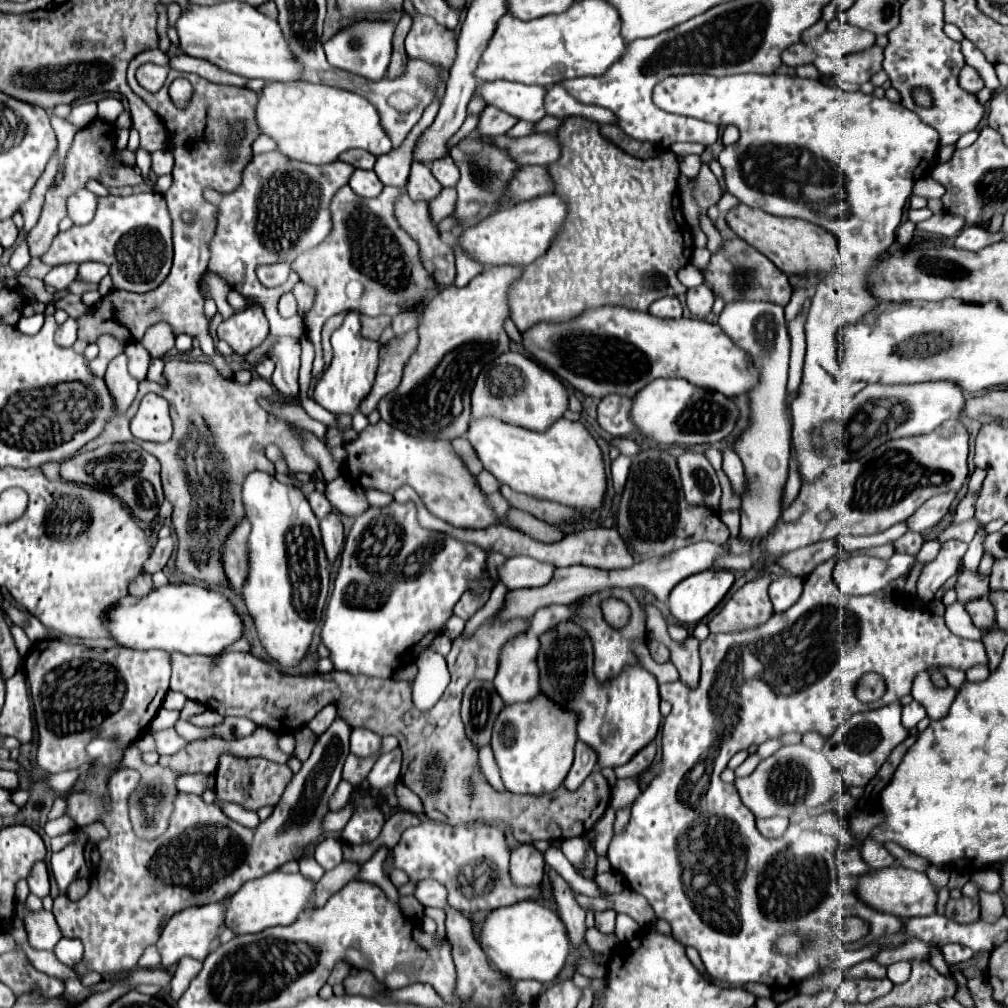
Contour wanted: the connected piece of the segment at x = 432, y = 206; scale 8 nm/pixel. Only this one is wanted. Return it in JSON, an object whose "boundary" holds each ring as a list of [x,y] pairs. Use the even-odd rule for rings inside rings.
{"boundary":[[[443,188],[441,194],[429,202],[429,210],[431,210],[431,218],[433,222],[439,222],[443,218],[447,218],[451,212],[453,212],[453,206],[455,206],[455,188]]]}

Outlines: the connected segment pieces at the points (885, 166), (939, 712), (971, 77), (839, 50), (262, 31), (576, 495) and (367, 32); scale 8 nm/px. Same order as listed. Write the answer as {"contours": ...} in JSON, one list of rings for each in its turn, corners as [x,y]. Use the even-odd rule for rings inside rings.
{"contours":[[[[689,74],[689,76],[671,76],[669,80],[663,80],[661,84],[655,86],[653,90],[653,102],[663,108],[665,112],[673,112],[673,114],[681,114],[681,116],[691,116],[691,118],[701,118],[705,122],[729,122],[735,124],[741,132],[739,140],[727,148],[723,148],[719,152],[719,164],[725,170],[725,186],[727,190],[739,198],[741,204],[753,206],[753,208],[761,208],[769,214],[775,216],[795,216],[795,218],[805,218],[811,220],[813,224],[819,224],[827,230],[831,230],[841,246],[841,256],[839,256],[839,268],[835,274],[827,276],[819,286],[817,292],[811,300],[811,308],[805,320],[805,334],[807,334],[807,354],[805,354],[805,368],[803,368],[803,380],[801,380],[801,388],[799,388],[799,396],[793,400],[791,404],[791,414],[793,414],[793,444],[797,450],[797,462],[799,462],[799,470],[803,476],[803,482],[813,480],[817,476],[821,476],[831,462],[823,460],[823,456],[813,450],[813,440],[811,440],[811,430],[817,428],[821,422],[831,420],[835,416],[837,408],[837,372],[841,372],[841,344],[839,344],[839,332],[849,328],[849,326],[857,326],[859,322],[863,322],[863,318],[879,306],[877,296],[873,296],[873,290],[869,288],[869,278],[867,272],[869,268],[873,268],[873,264],[879,264],[879,260],[883,258],[883,254],[889,250],[889,246],[895,242],[895,230],[901,222],[901,214],[903,214],[903,206],[907,202],[907,198],[911,196],[913,184],[915,180],[923,178],[925,174],[929,174],[933,162],[937,162],[937,148],[939,148],[939,134],[935,132],[935,128],[923,124],[915,112],[909,112],[905,106],[889,102],[887,98],[875,98],[863,92],[843,92],[835,86],[825,86],[819,80],[805,80],[805,78],[791,78],[791,76],[781,76],[781,74],[771,74],[771,76],[763,76],[763,74],[735,74],[735,76],[725,76],[725,78],[715,78],[709,74]]],[[[921,674],[919,678],[915,678],[911,694],[915,698],[919,698],[919,704],[927,710],[927,716],[931,720],[945,718],[955,700],[955,690],[953,688],[941,690],[937,686],[933,686],[933,682],[929,680],[929,674]]],[[[965,66],[965,68],[961,70],[961,74],[959,74],[959,84],[961,84],[963,90],[973,92],[973,94],[977,94],[977,92],[983,88],[983,80],[979,78],[979,74],[977,74],[971,66]]],[[[843,24],[843,30],[827,30],[809,44],[817,54],[823,54],[829,58],[843,58],[851,52],[865,50],[865,48],[873,46],[875,36],[857,26]]],[[[225,2],[215,6],[193,6],[181,14],[175,24],[183,52],[209,60],[223,70],[245,78],[263,78],[269,82],[301,82],[303,68],[297,64],[277,20],[257,12],[245,2]]],[[[485,416],[471,420],[465,436],[475,448],[483,468],[517,492],[571,508],[597,508],[603,500],[605,468],[601,450],[581,422],[559,418],[547,432],[533,432]]],[[[355,20],[353,24],[341,28],[323,44],[327,60],[335,68],[343,68],[347,72],[365,76],[369,80],[381,80],[387,74],[387,66],[391,60],[393,32],[395,32],[395,22],[391,20]]]]}

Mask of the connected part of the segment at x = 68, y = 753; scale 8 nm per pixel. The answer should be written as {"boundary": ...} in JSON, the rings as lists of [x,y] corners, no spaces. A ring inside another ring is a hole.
{"boundary":[[[59,640],[35,642],[25,656],[23,668],[27,674],[27,686],[33,700],[33,714],[39,734],[35,764],[41,772],[65,772],[91,764],[85,746],[93,738],[107,738],[117,742],[119,746],[129,746],[131,742],[135,742],[141,734],[145,734],[147,726],[161,708],[171,674],[169,654],[163,650],[113,648],[99,656],[95,650],[89,650],[81,644],[69,644]]]}

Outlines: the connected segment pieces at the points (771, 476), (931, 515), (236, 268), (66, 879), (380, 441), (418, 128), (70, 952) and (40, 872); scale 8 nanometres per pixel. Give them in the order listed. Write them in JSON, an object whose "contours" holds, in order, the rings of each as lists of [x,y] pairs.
{"contours":[[[[733,300],[719,315],[718,325],[725,334],[751,354],[761,368],[761,384],[749,392],[751,426],[735,442],[735,452],[743,460],[749,476],[745,496],[741,499],[741,532],[745,542],[759,542],[777,524],[781,516],[781,490],[789,470],[789,418],[785,412],[785,388],[789,368],[789,334],[783,318],[783,306],[759,300]]],[[[945,492],[941,496],[933,496],[929,502],[925,502],[909,520],[907,526],[911,532],[923,532],[927,528],[933,528],[949,510],[951,502],[955,500],[957,492]]],[[[267,152],[253,156],[243,170],[243,182],[235,192],[219,194],[205,188],[204,198],[219,206],[219,224],[215,238],[211,240],[209,270],[223,276],[233,290],[263,306],[270,334],[302,336],[305,332],[301,317],[282,319],[277,310],[281,294],[293,290],[299,276],[293,274],[279,288],[265,288],[255,274],[257,266],[293,262],[301,252],[321,244],[331,232],[329,202],[337,190],[349,182],[353,172],[355,168],[341,160],[325,166],[311,166],[291,160],[281,152]]],[[[77,828],[77,834],[79,834],[77,842],[65,846],[61,852],[51,856],[53,876],[57,880],[61,896],[67,896],[67,888],[73,880],[89,876],[89,868],[87,868],[85,858],[83,858],[83,846],[87,842],[87,836],[81,832],[81,828]]],[[[387,422],[367,426],[359,438],[345,444],[347,460],[343,472],[347,474],[347,462],[361,462],[357,482],[363,488],[379,488],[393,494],[399,486],[409,484],[423,500],[427,510],[455,528],[489,528],[501,526],[503,520],[493,512],[487,494],[477,484],[477,478],[465,468],[465,462],[453,452],[451,442],[445,440],[421,440],[421,436],[409,436]]],[[[435,99],[433,104],[427,108],[427,112],[423,112],[423,118],[415,124],[415,128],[409,132],[409,136],[405,138],[405,142],[401,144],[401,148],[391,150],[389,154],[383,154],[377,158],[375,162],[375,174],[377,178],[385,184],[385,186],[405,186],[407,184],[407,176],[409,176],[409,168],[411,168],[411,150],[413,144],[417,140],[417,136],[423,132],[425,126],[429,126],[439,110],[440,101]]],[[[61,938],[59,944],[55,946],[55,956],[59,962],[73,966],[81,960],[83,956],[83,948],[81,948],[81,940],[71,940],[71,938]]],[[[37,862],[31,870],[31,874],[27,876],[27,884],[31,894],[45,898],[49,894],[49,874],[47,874],[47,866],[45,862]]]]}

